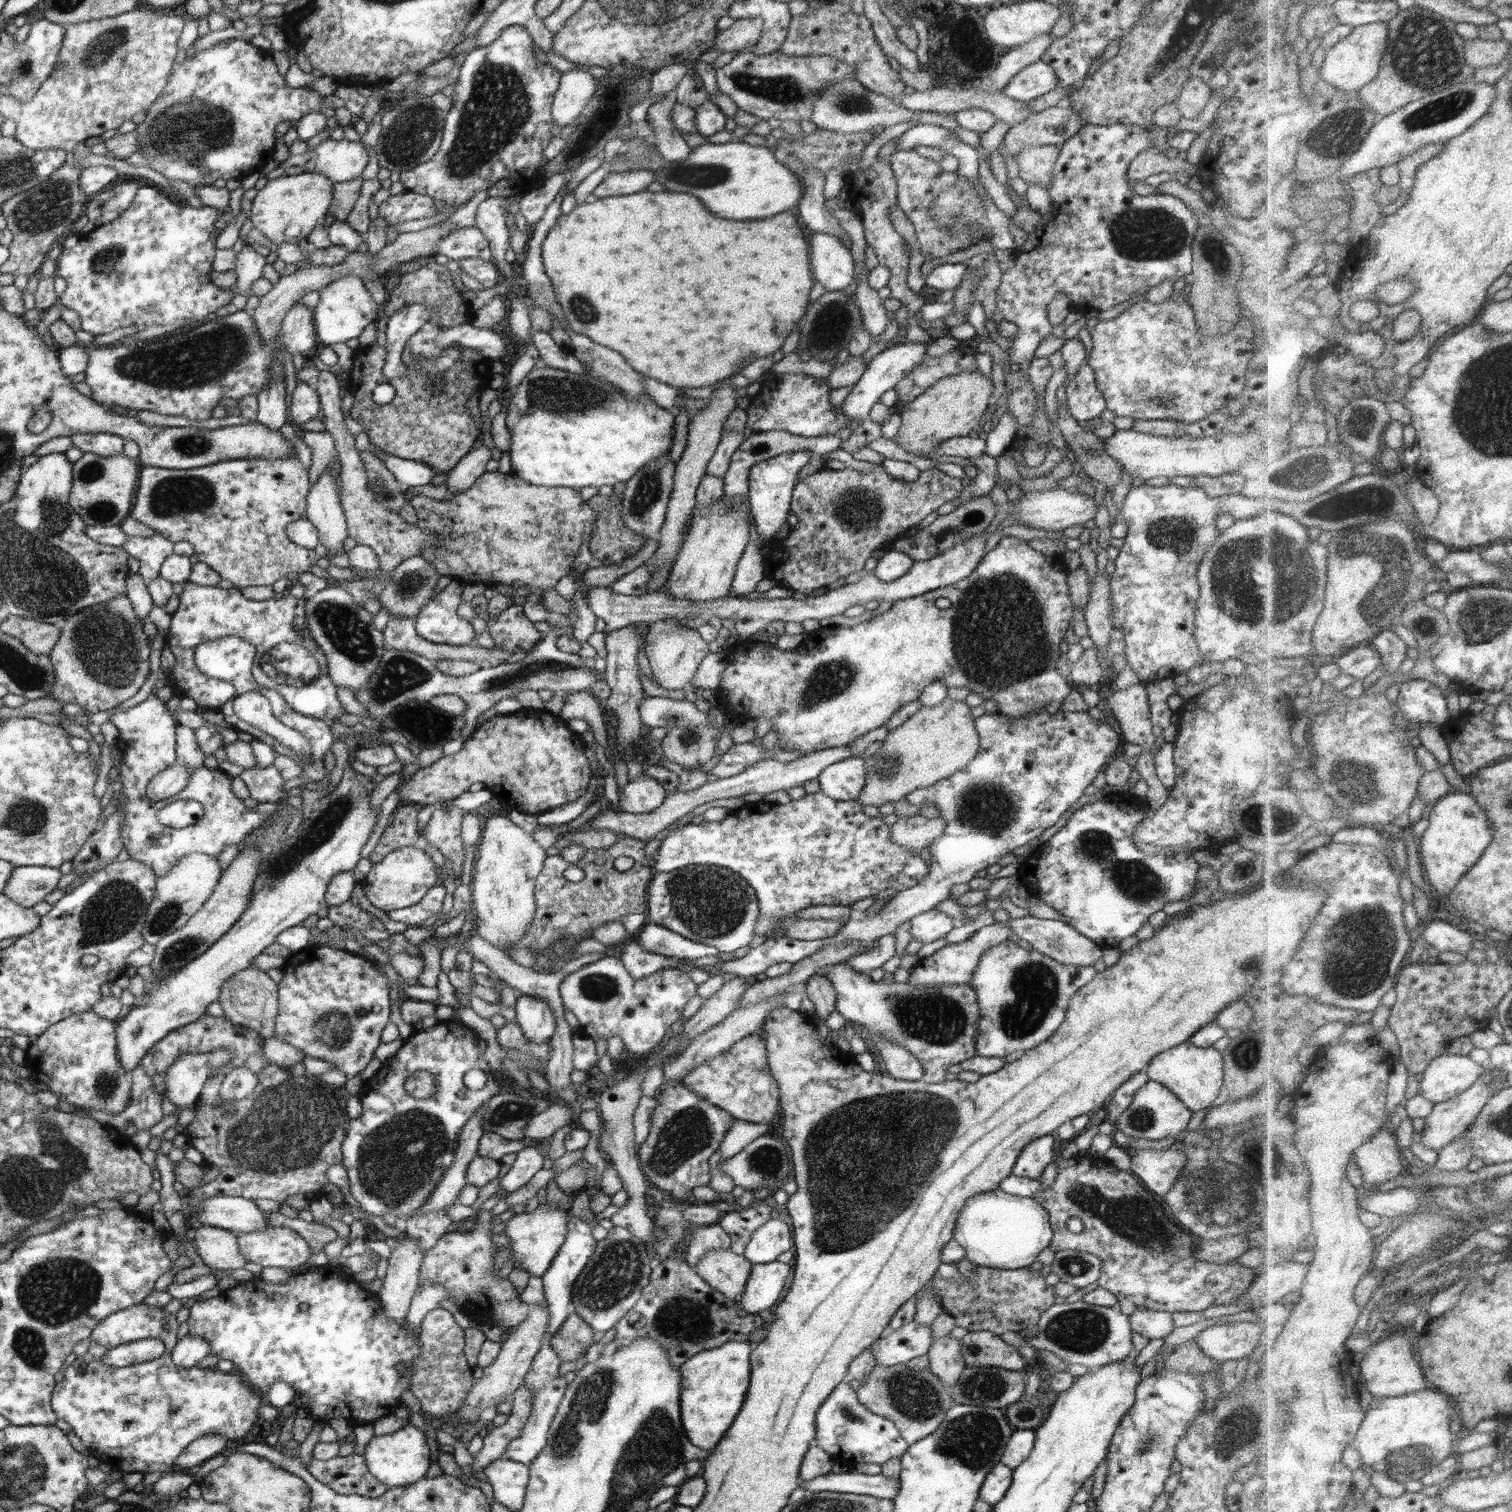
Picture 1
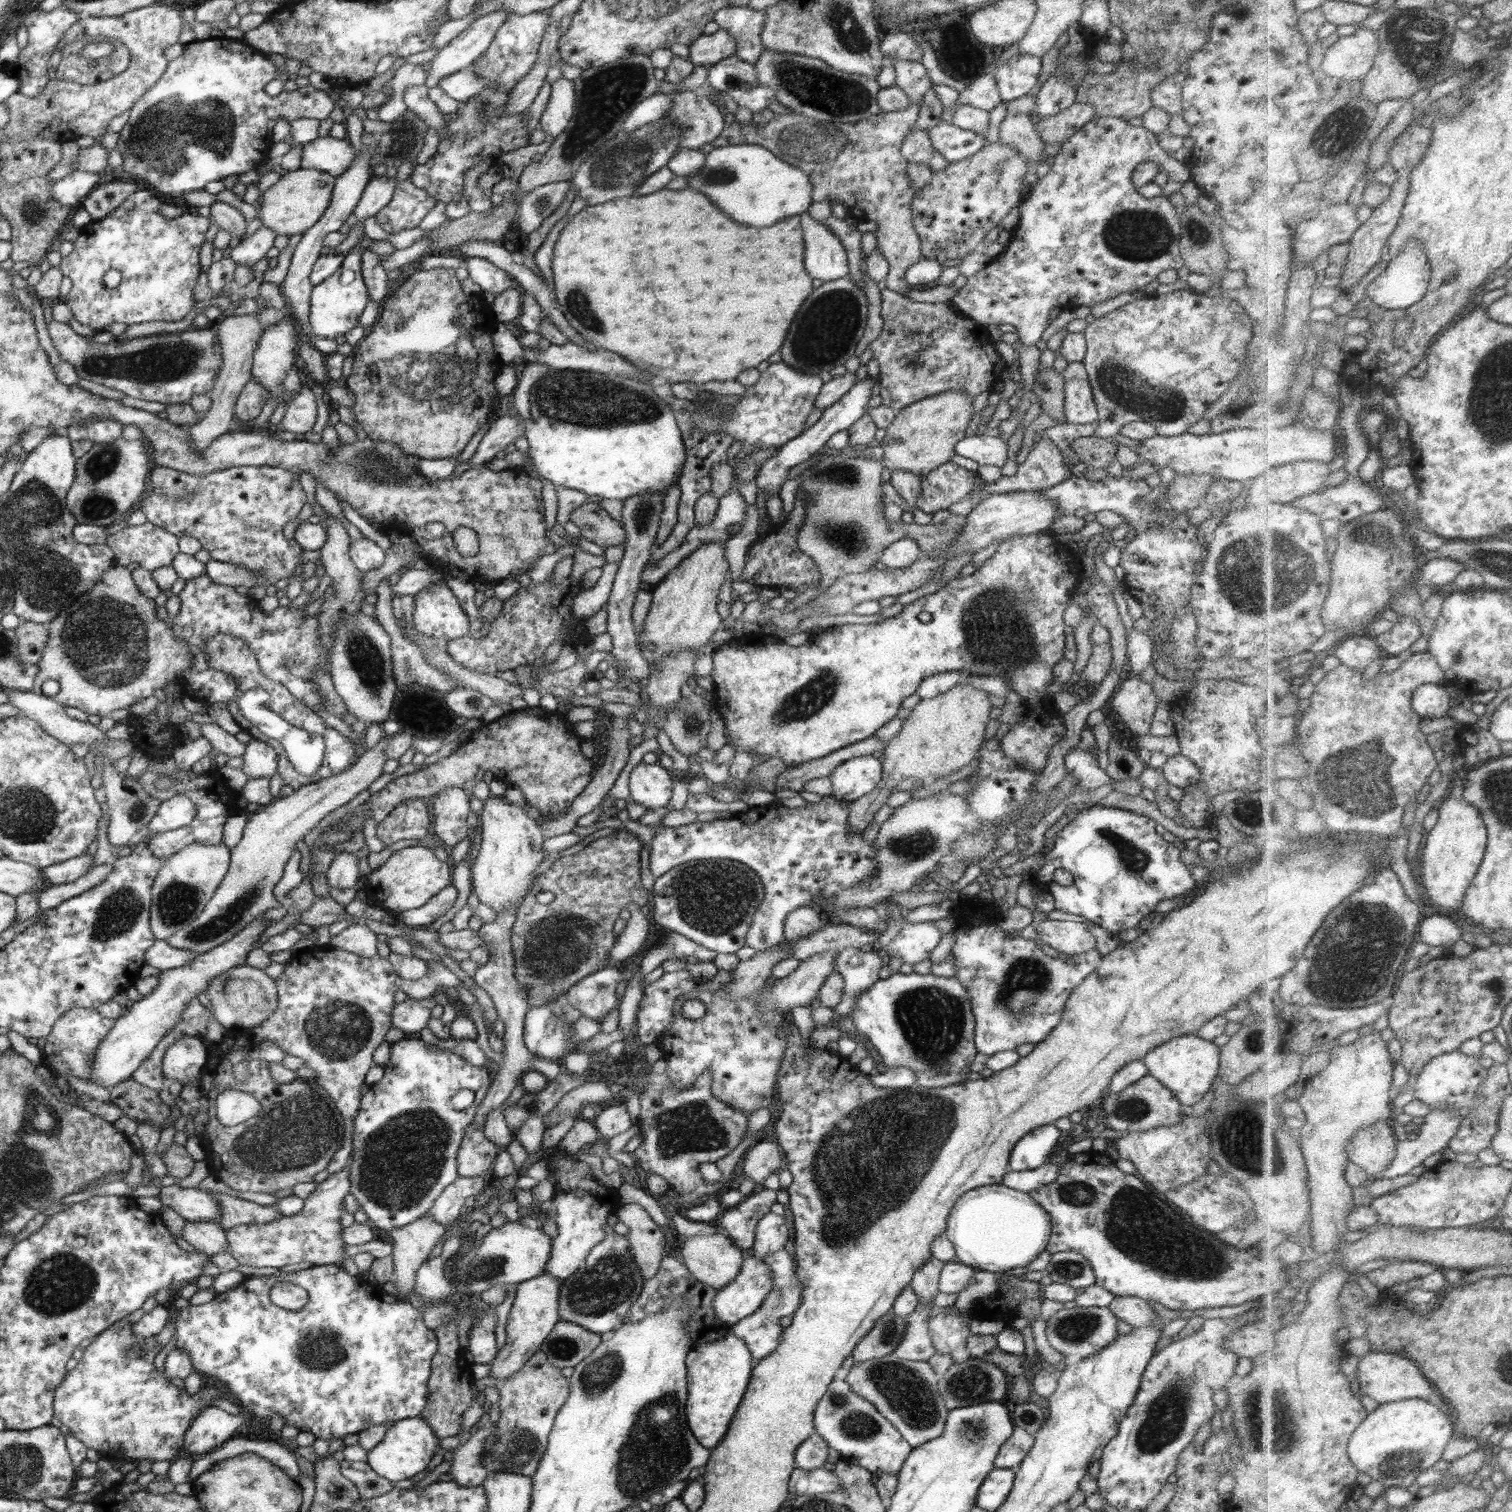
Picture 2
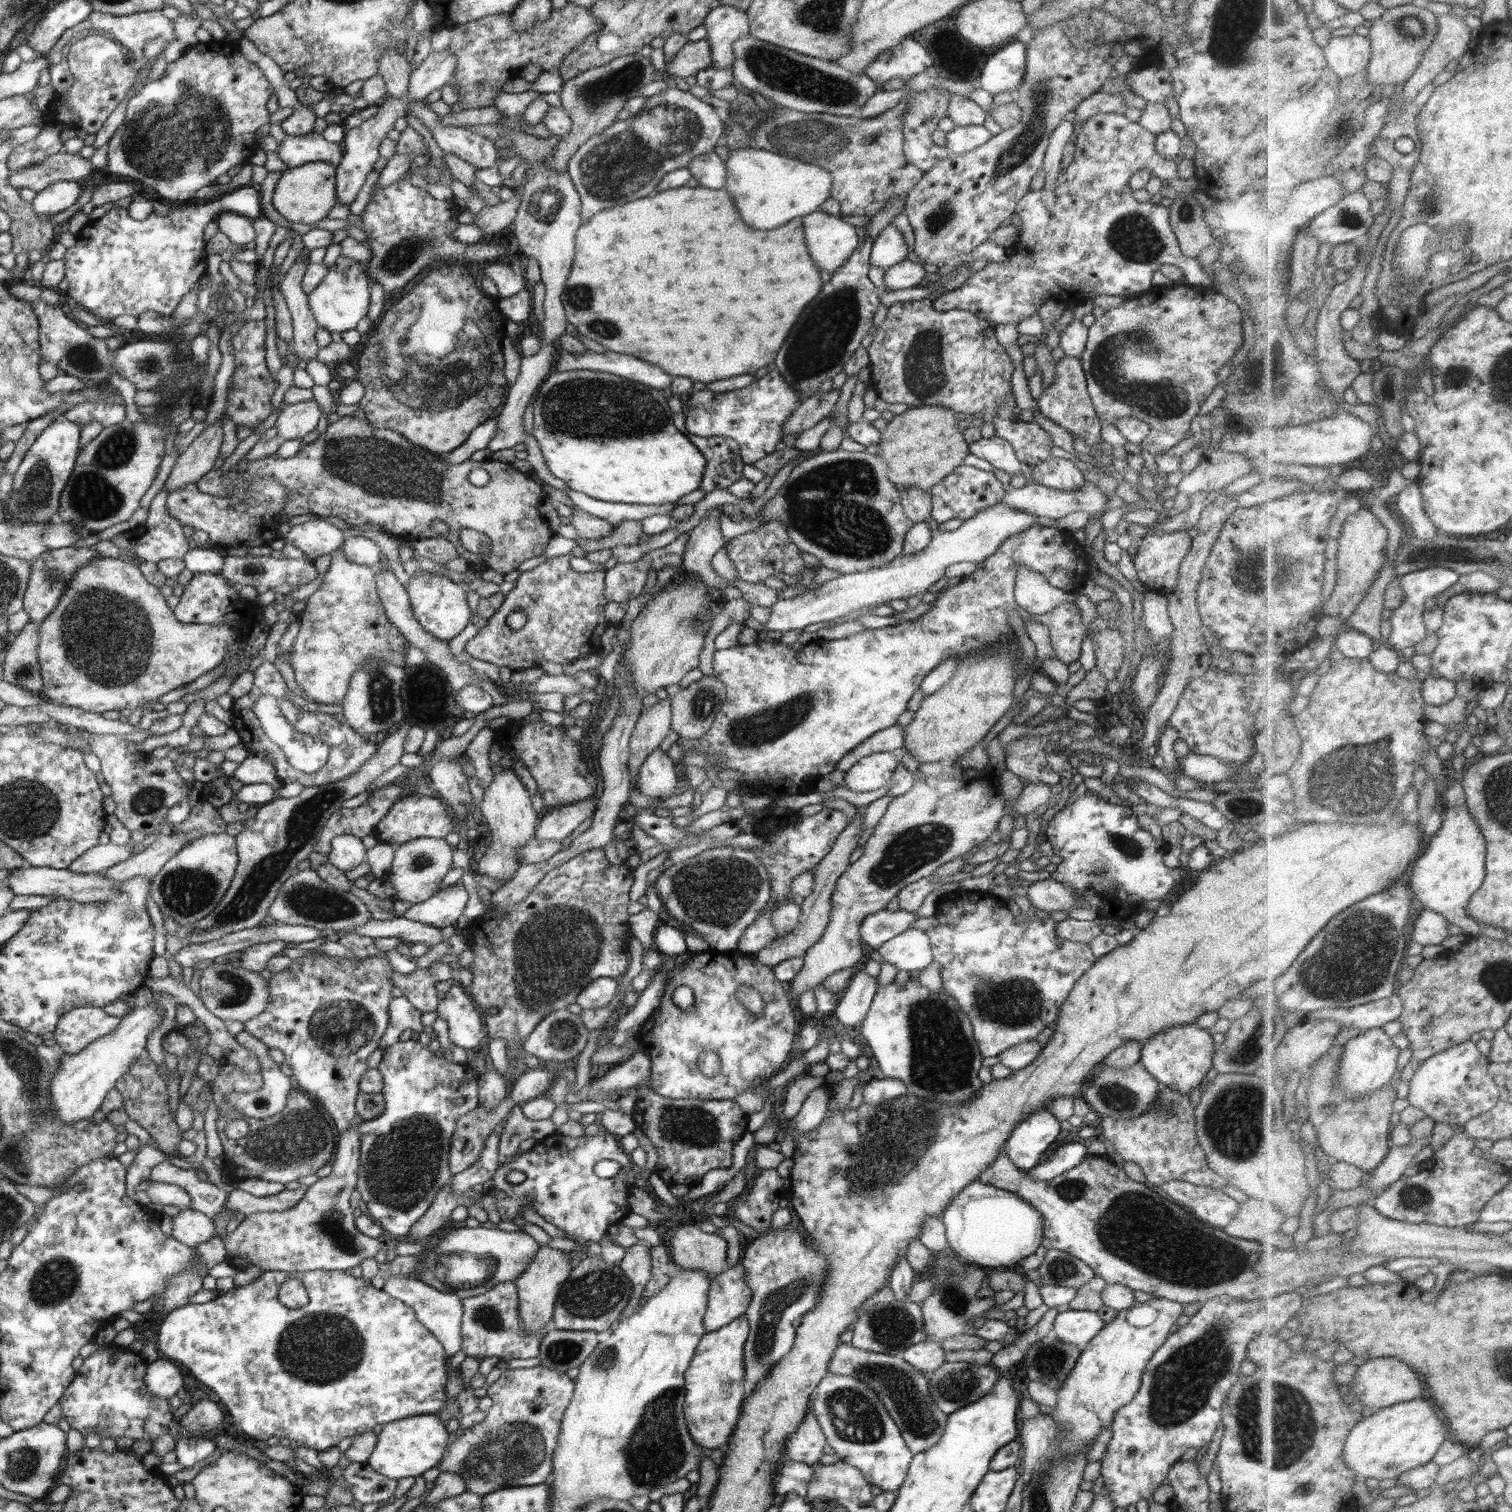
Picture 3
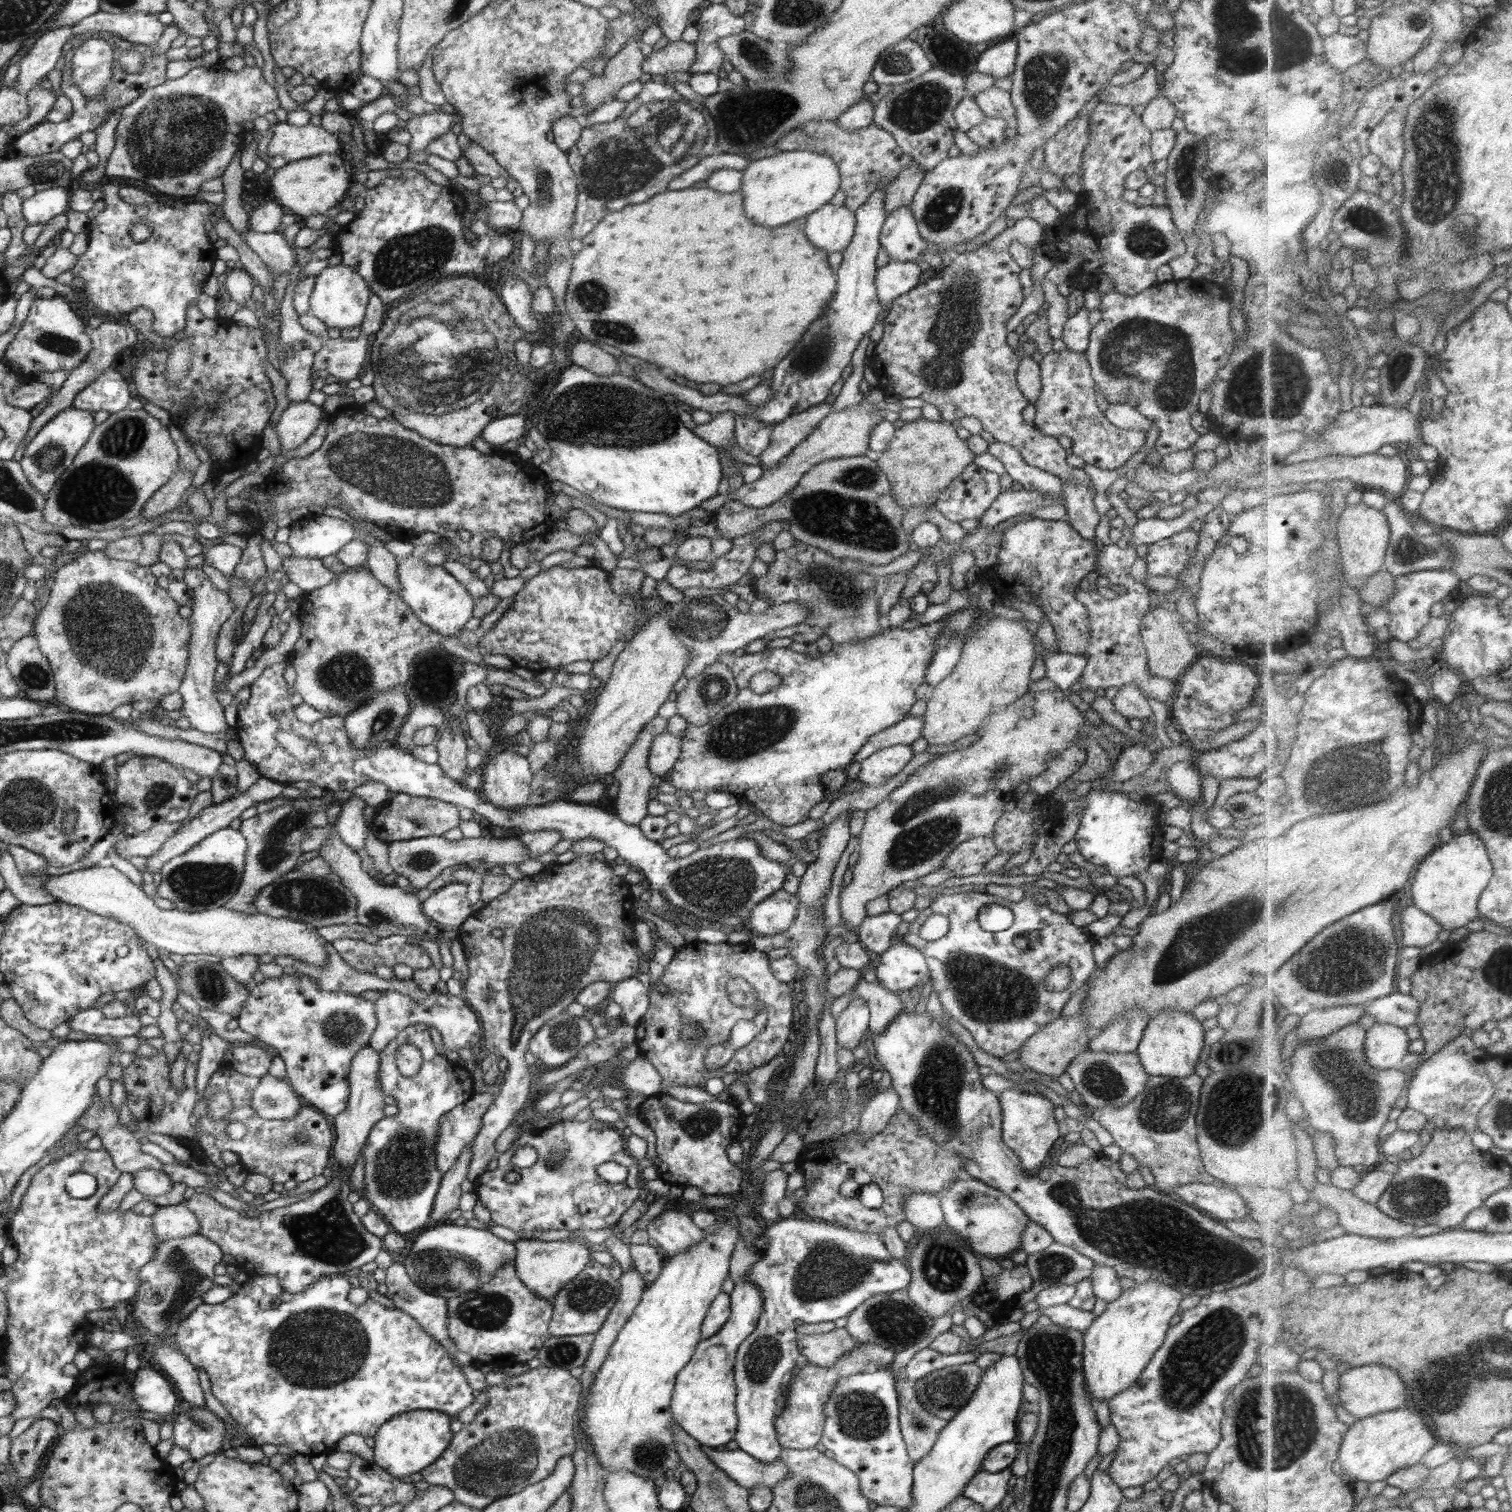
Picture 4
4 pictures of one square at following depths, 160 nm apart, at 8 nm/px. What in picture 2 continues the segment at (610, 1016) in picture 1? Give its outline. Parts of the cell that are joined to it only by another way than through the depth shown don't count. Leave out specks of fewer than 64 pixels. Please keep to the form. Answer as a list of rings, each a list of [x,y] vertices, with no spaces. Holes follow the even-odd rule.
[[[606,965],[600,970],[594,971],[592,974],[580,979],[580,982],[575,982],[564,993],[563,1000],[565,1003],[570,1004],[570,1006],[574,1006],[576,1010],[580,1010],[582,1016],[602,1023],[604,1018],[608,1016],[608,1013],[618,1006],[616,987],[621,980],[622,972],[620,972],[618,966]],[[682,969],[665,972],[643,988],[634,1028],[634,1038],[640,1044],[656,1044],[672,1022],[672,1008],[680,994],[694,990],[697,982]]]

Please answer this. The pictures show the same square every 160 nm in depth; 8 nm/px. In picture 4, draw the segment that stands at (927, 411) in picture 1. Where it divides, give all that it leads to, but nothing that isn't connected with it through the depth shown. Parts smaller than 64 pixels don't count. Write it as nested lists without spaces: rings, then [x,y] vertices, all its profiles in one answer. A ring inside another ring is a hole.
[[[918,418],[897,428],[892,440],[885,446],[877,460],[878,466],[889,478],[896,502],[906,510],[911,506],[931,507],[939,499],[940,493],[972,464],[975,454],[970,451],[965,440],[956,432],[955,423],[932,422]]]

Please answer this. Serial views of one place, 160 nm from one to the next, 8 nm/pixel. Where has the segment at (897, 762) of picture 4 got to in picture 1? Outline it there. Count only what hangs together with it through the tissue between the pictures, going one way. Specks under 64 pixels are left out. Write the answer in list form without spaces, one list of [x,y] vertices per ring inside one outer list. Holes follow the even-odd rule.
[[[848,758],[824,768],[818,776],[820,793],[838,801],[858,801],[864,784],[866,768],[863,758]]]

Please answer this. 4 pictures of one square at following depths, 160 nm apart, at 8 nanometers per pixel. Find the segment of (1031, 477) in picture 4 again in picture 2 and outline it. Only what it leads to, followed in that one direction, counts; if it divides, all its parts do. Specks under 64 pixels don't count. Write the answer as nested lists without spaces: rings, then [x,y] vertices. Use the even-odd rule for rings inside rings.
[[[996,433],[965,436],[954,447],[955,454],[970,458],[979,465],[1004,466],[1008,458],[1008,445]]]

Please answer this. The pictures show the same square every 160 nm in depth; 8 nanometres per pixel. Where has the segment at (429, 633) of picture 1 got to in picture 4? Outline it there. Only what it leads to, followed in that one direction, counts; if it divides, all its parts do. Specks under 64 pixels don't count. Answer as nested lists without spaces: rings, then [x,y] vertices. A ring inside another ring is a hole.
[[[410,555],[399,562],[397,573],[401,586],[399,595],[434,632],[454,637],[454,634],[461,633],[466,628],[473,617],[475,598],[443,565],[430,566]]]

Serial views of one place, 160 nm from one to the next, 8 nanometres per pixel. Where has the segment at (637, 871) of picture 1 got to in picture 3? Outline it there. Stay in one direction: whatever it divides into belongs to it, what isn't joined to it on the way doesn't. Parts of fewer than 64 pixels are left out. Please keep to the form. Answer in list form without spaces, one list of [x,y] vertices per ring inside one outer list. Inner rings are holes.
[[[595,848],[578,854],[568,862],[553,868],[530,895],[514,905],[511,912],[488,910],[472,920],[466,927],[470,931],[466,940],[476,954],[470,971],[474,975],[468,994],[477,1002],[487,1035],[501,1038],[507,1050],[519,1053],[536,1025],[551,1012],[566,1009],[575,1003],[579,992],[596,978],[619,980],[630,964],[628,926],[629,893],[633,886],[633,869],[626,864],[614,865],[604,855],[604,849]]]

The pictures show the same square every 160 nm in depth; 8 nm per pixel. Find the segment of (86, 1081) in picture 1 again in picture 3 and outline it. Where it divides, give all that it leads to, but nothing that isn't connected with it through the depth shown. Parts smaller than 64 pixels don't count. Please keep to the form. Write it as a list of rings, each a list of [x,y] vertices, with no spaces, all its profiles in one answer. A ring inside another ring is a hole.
[[[95,1006],[76,1007],[60,1017],[54,1041],[65,1054],[78,1054],[92,1042],[112,1034],[120,1019]]]

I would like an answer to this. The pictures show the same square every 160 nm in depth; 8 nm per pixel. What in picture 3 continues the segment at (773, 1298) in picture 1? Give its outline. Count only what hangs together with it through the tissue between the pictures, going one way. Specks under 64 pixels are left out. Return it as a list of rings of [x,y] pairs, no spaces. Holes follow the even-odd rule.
[[[740,1262],[714,1277],[709,1287],[708,1312],[704,1314],[703,1323],[705,1330],[712,1332],[742,1317],[752,1296],[744,1282],[744,1268]]]

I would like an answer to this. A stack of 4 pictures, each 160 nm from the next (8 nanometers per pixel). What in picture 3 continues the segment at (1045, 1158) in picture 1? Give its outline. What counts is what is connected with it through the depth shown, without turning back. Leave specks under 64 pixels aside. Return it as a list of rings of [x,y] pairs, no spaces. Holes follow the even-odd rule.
[[[1051,1108],[1035,1110],[1011,1132],[1004,1151],[1014,1166],[1029,1171],[1040,1164],[1044,1152],[1060,1132],[1060,1121],[1052,1114]]]

